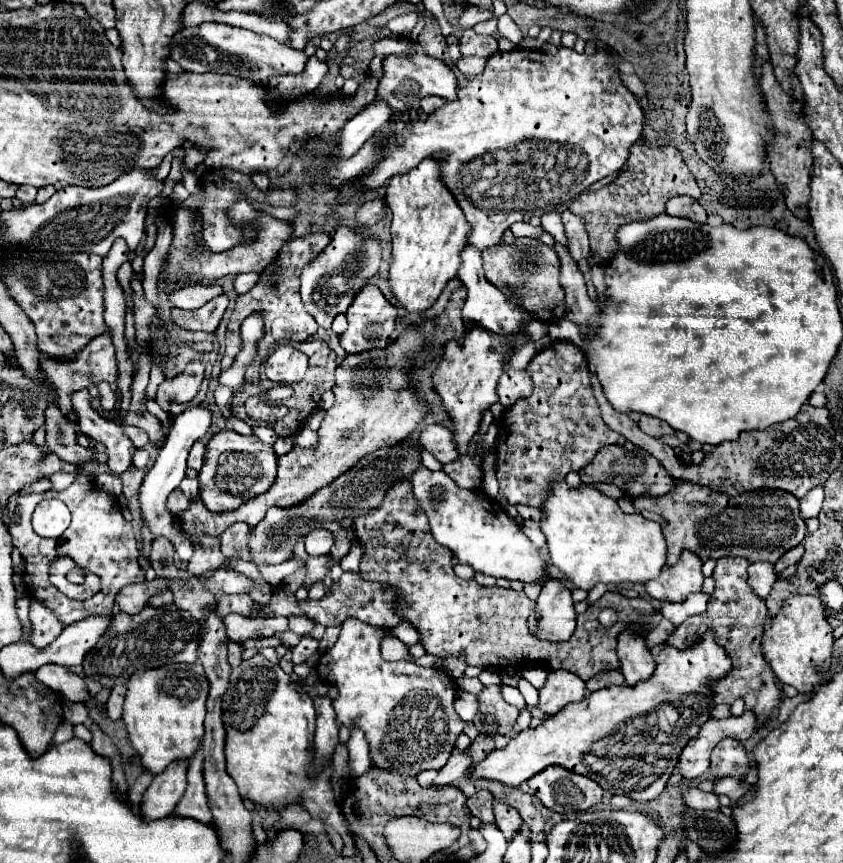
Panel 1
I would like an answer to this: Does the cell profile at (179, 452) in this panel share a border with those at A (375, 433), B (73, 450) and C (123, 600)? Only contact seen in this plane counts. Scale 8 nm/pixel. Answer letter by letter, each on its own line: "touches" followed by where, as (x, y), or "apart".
A: touches (178, 522)
B: apart
C: apart

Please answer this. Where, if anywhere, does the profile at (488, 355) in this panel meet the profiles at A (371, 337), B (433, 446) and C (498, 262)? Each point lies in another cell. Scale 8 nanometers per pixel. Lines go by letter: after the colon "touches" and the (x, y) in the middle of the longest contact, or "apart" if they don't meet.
A: apart
B: touches (453, 441)
C: apart

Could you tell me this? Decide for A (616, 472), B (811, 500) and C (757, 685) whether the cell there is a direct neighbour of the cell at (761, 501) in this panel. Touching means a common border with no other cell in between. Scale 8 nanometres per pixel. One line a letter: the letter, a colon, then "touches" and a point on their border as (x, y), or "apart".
A: touches (655, 493)
B: touches (799, 512)
C: touches (735, 556)

